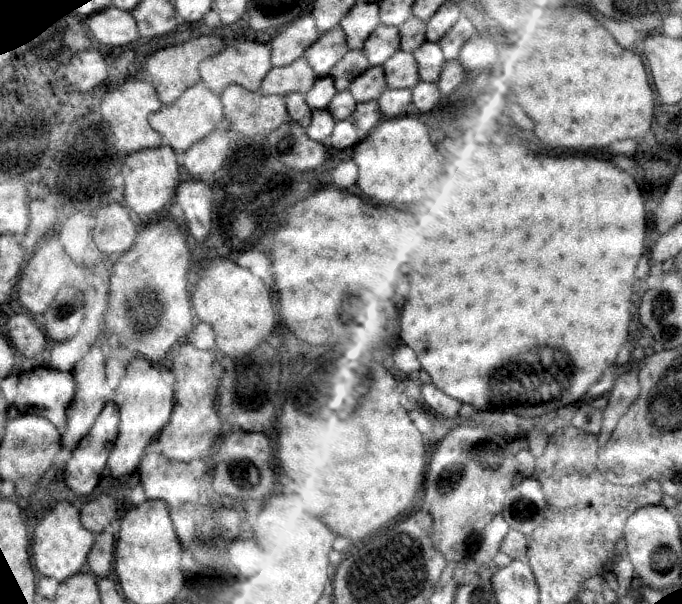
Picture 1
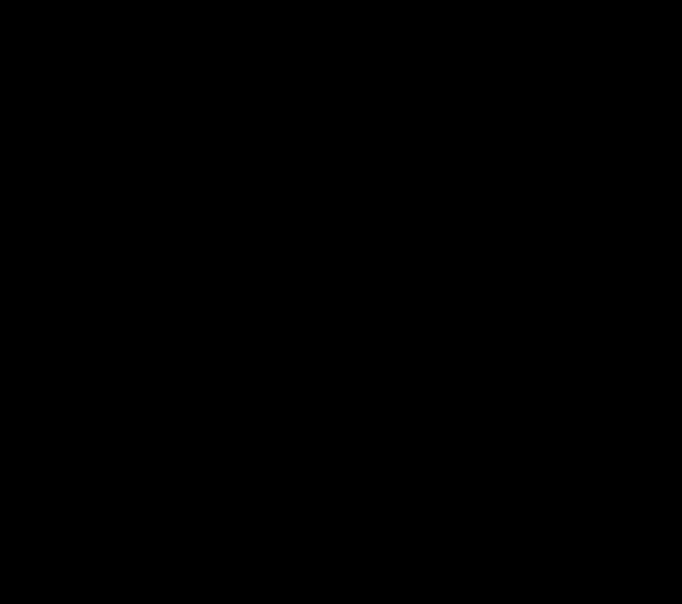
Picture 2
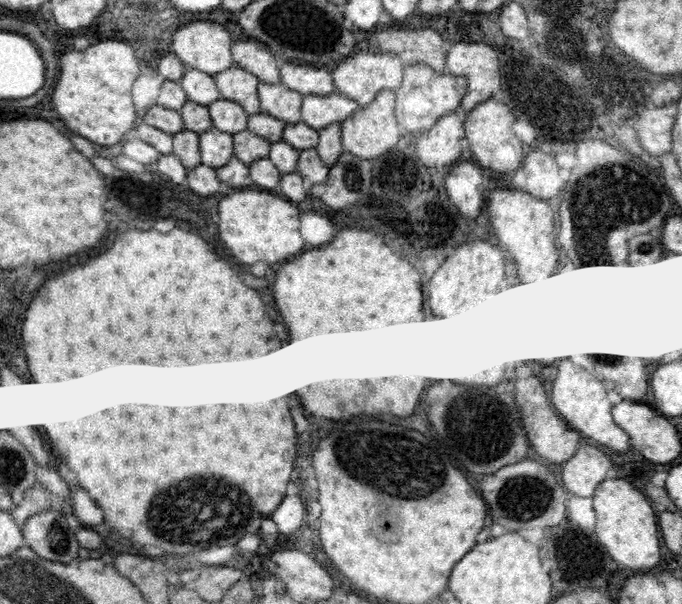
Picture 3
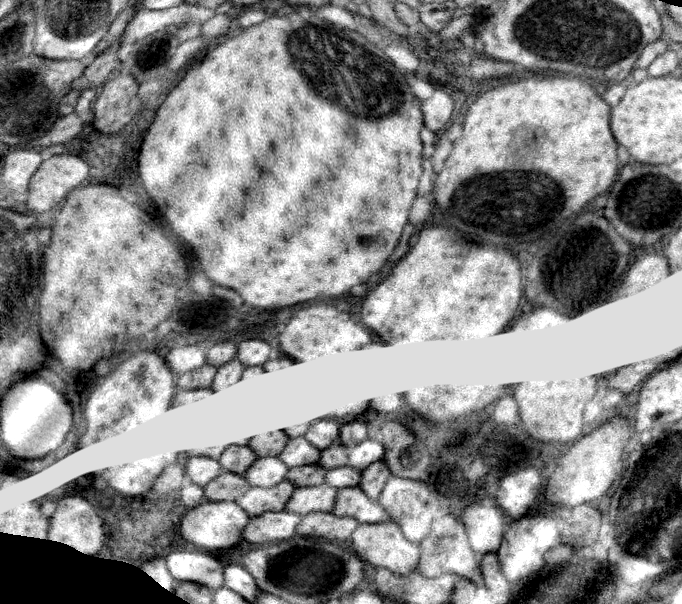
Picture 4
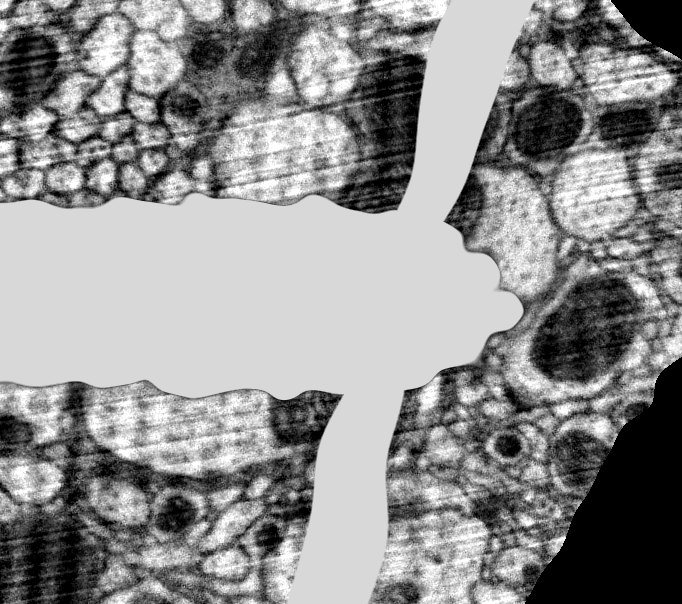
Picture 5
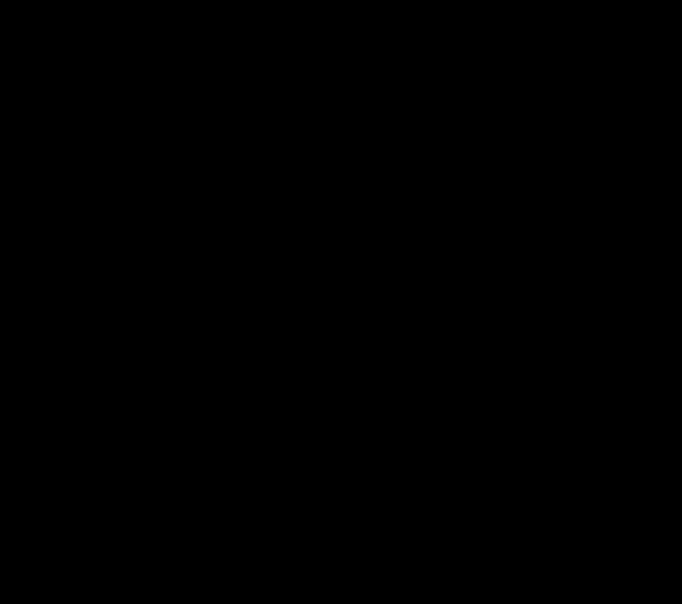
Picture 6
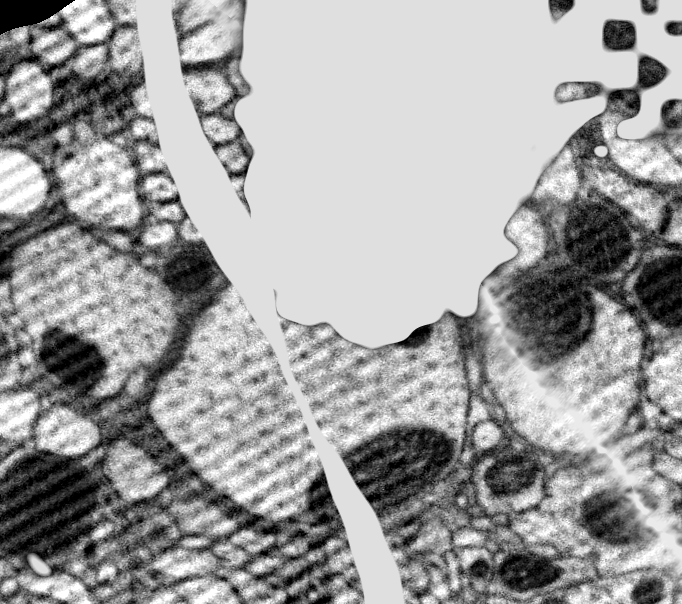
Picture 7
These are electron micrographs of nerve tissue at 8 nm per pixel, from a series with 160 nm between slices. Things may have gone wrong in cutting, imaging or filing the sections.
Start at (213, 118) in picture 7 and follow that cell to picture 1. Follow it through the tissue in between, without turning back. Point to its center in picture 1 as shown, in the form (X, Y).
(396, 8)

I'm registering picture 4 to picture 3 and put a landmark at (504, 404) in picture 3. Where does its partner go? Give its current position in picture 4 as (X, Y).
(589, 293)

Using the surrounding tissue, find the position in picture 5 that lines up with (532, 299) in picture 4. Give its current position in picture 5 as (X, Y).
(350, 117)

